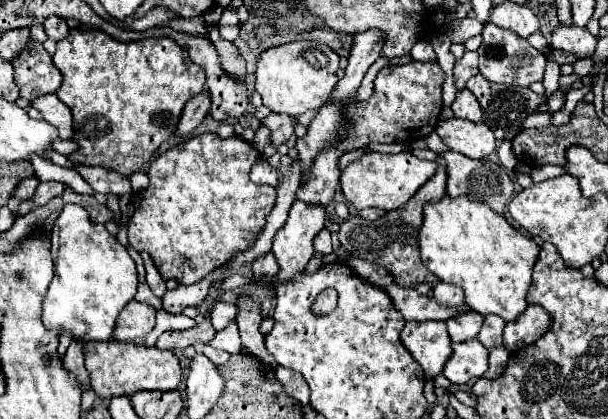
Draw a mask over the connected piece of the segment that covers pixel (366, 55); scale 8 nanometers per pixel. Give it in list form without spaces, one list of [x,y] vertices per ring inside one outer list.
[[[377,29],[357,33],[353,37],[353,49],[349,55],[349,65],[345,69],[345,75],[343,79],[339,79],[331,97],[337,99],[353,97],[357,93],[357,87],[361,85],[363,75],[379,57],[381,57],[381,33],[377,33]]]

